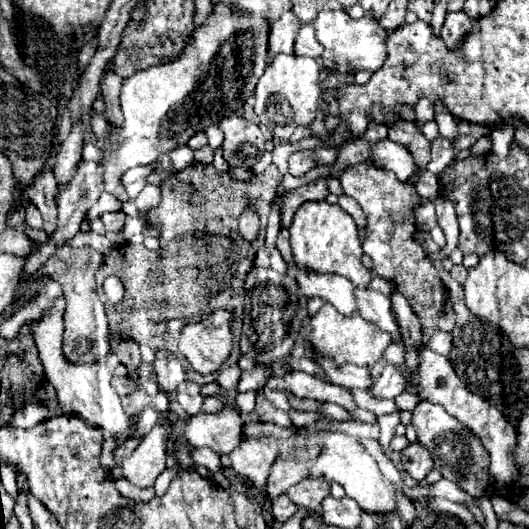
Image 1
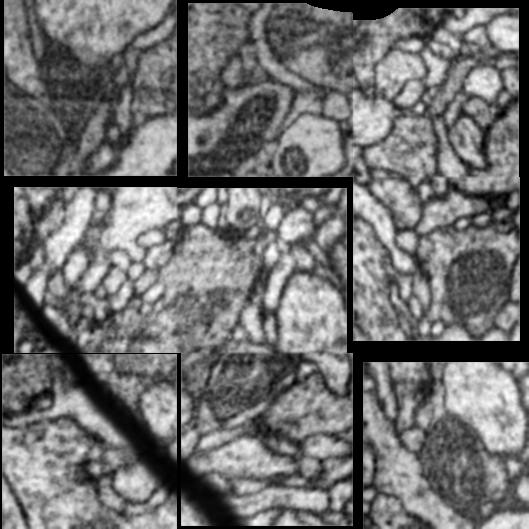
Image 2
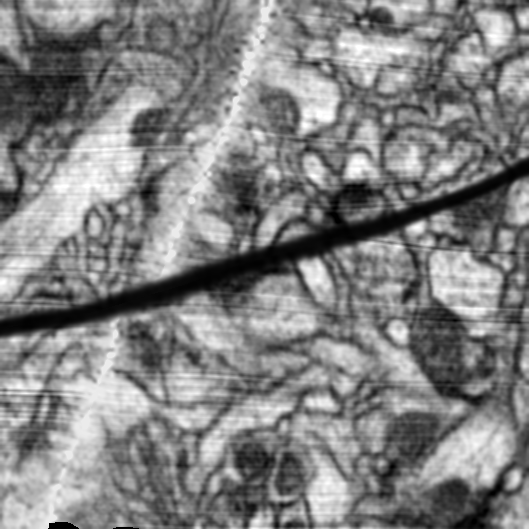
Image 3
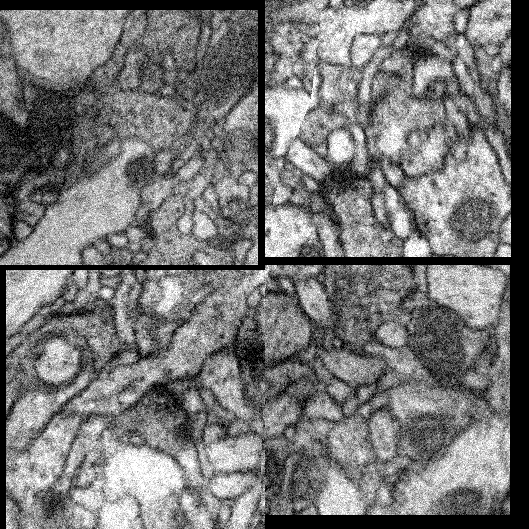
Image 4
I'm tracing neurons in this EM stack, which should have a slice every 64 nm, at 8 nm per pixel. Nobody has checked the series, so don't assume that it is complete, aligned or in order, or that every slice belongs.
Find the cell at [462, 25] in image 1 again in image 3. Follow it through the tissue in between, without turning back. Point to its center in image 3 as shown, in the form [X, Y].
[487, 100]

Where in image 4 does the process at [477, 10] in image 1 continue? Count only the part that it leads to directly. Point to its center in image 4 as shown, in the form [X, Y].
[436, 17]

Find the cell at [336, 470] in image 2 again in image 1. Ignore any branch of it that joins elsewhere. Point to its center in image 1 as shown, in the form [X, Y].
[393, 381]

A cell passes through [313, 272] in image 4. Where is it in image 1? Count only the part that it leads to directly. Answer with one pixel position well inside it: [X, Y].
[324, 238]

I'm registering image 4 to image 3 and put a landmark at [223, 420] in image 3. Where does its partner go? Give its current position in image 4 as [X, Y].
[254, 484]

